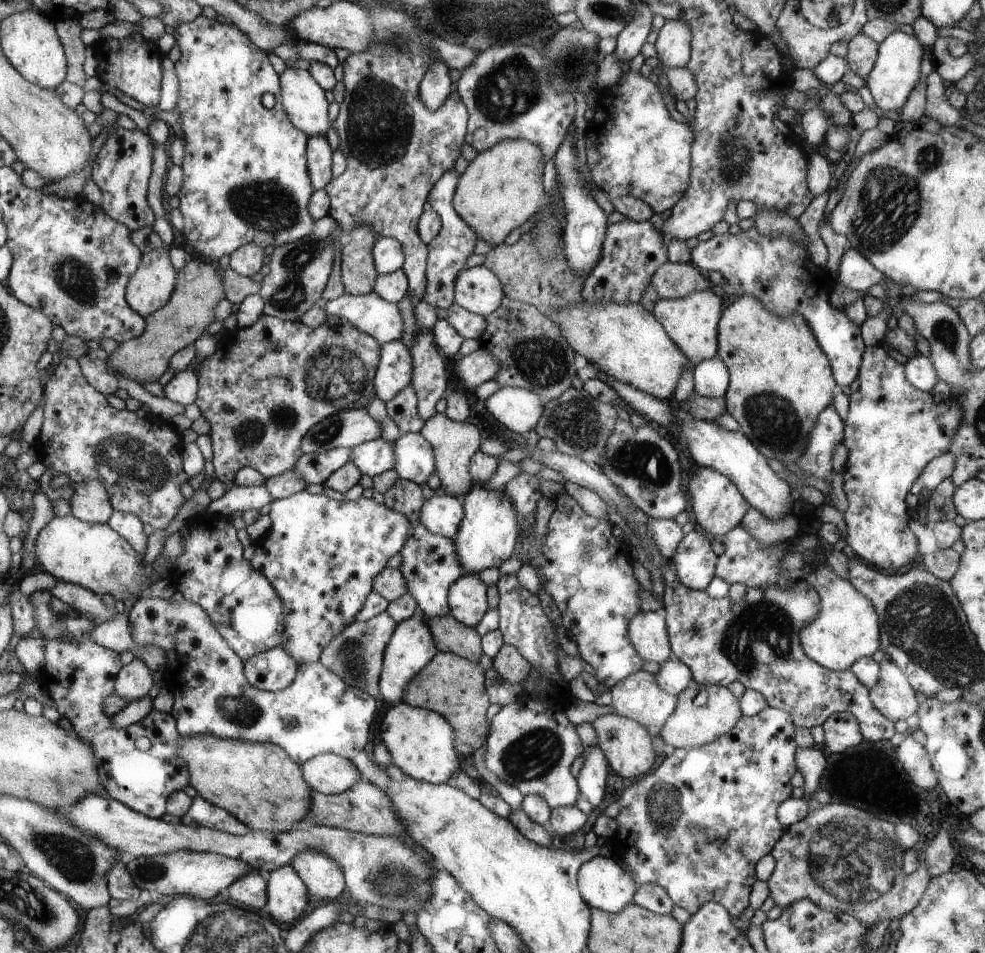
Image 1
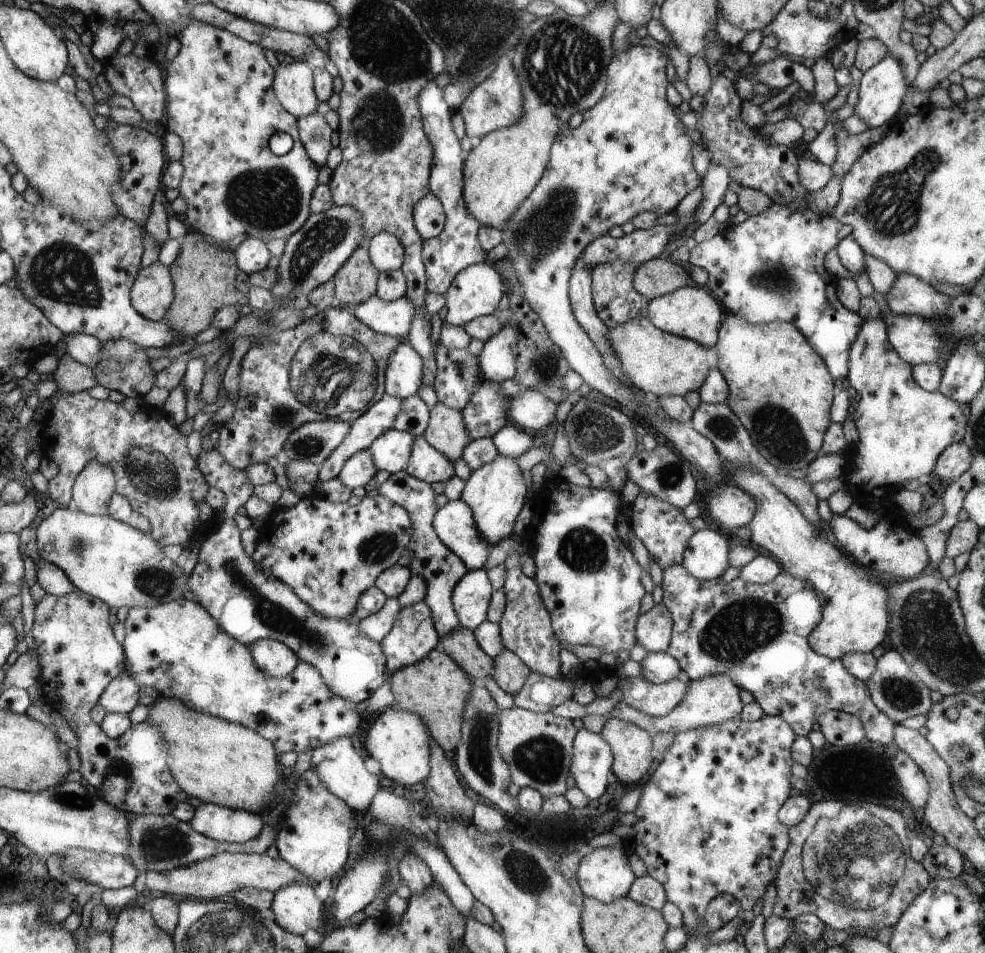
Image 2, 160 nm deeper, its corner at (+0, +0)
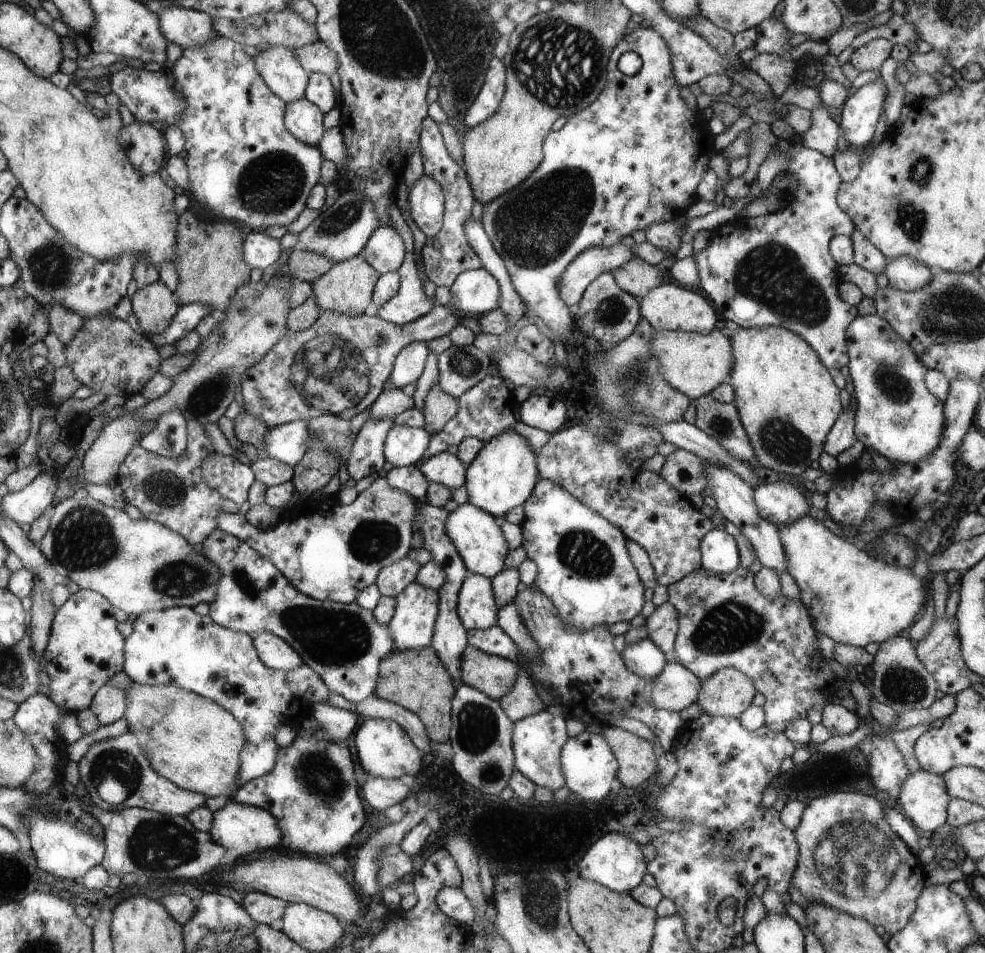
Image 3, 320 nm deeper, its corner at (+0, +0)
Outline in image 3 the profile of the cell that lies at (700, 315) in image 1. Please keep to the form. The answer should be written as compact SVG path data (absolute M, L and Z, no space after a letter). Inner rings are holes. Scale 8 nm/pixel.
M660 284L649 290L641 299L638 300L641 316L644 317L656 331L688 331L700 334L708 334L716 328L718 316L708 298L702 294L682 288L682 285L675 286Z

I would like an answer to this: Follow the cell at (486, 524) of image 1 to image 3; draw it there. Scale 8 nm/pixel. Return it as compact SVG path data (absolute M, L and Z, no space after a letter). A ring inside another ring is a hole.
M510 427L484 443L482 450L477 452L476 458L468 465L465 477L464 487L467 488L469 502L500 520L514 506L524 504L533 493L540 479L537 454L528 439Z

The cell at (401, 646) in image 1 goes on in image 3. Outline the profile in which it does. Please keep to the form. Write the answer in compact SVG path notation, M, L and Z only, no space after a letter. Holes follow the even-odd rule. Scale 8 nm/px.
M414 580L395 597L395 611L389 622L396 651L408 649L425 649L432 646L433 634L436 632L437 614L440 612L440 595L437 590L424 586Z

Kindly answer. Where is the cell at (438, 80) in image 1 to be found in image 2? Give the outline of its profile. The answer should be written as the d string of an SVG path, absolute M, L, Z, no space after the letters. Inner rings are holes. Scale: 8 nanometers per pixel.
M434 80L428 81L421 90L420 109L421 114L424 116L424 129L430 138L430 142L432 142L432 146L434 146L434 162L431 165L432 170L429 176L429 186L431 192L440 199L445 210L445 225L443 231L434 238L424 240L422 256L426 262L425 270L428 278L428 292L445 294L445 292L449 290L452 280L455 279L455 276L461 270L473 264L484 263L487 253L482 248L477 235L481 224L468 212L466 201L464 200L462 184L464 158L462 158L460 141L452 129L452 122L450 120L451 108L446 103L446 100L444 100L443 88L437 86Z

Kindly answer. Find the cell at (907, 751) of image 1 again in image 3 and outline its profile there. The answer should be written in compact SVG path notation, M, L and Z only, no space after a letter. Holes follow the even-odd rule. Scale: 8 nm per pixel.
M922 769L902 783L895 804L913 826L934 833L947 822L950 799L942 777Z

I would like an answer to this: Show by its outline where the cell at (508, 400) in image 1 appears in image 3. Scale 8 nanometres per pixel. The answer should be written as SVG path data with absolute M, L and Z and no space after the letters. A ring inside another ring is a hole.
M530 395L518 404L522 423L528 426L555 433L568 422L568 410L562 398L550 398L545 395Z

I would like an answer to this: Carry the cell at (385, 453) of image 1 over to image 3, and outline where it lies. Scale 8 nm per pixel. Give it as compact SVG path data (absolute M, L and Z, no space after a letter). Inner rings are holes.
M394 425L385 438L385 459L394 467L414 465L424 456L431 437L425 427Z

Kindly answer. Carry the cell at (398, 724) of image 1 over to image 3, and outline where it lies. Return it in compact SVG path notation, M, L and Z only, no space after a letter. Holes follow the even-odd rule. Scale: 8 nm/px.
M369 718L357 728L354 734L354 746L356 746L356 754L358 754L358 762L365 770L366 774L383 779L402 780L402 776L416 776L422 768L422 754L417 746L412 744L413 739L408 735L399 723L390 719Z

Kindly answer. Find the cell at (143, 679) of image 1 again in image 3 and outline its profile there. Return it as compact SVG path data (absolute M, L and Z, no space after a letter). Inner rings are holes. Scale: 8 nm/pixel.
M102 685L93 697L89 709L98 717L100 725L109 725L120 720L126 712L127 698L124 690Z

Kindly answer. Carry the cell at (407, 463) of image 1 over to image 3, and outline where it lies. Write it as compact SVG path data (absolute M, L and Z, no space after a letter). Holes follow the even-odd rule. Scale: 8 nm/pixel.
M450 451L430 456L419 469L429 482L441 484L450 490L465 486L466 464Z

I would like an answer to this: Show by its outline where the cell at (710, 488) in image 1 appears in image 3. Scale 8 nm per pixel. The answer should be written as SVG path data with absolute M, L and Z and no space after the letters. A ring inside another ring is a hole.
M775 481L753 488L754 498L762 518L769 519L777 527L785 527L808 515L810 504L796 486Z

